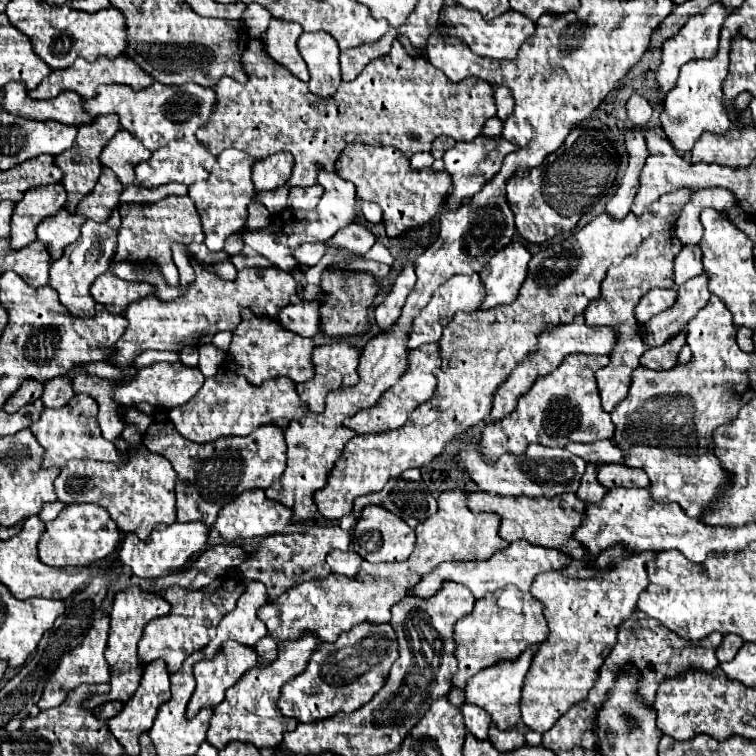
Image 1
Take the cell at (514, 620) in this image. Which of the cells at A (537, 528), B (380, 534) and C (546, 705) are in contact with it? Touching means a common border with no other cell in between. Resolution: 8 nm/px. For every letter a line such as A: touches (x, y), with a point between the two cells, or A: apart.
A: apart
B: apart
C: touches (544, 615)

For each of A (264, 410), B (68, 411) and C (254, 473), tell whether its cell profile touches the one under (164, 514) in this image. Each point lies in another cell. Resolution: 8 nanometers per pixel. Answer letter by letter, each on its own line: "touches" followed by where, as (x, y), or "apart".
A: apart
B: touches (99, 459)
C: touches (172, 469)

